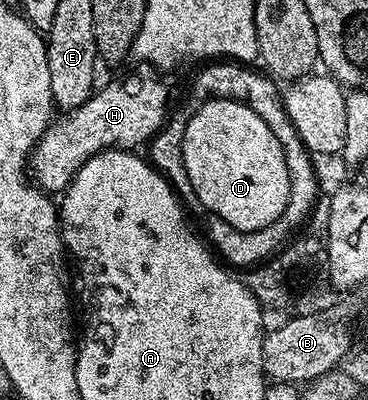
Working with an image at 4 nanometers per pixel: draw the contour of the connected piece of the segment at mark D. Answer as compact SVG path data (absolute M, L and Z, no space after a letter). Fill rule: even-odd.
M209 98L202 104L205 105L193 117L190 115L186 119L185 133L181 136L183 166L187 166L187 178L191 178L197 204L205 207L209 216L218 216L223 222L235 226L235 230L250 232L271 226L271 222L287 210L291 194L285 151L279 138L275 138L271 126L267 126L255 110L236 98Z

